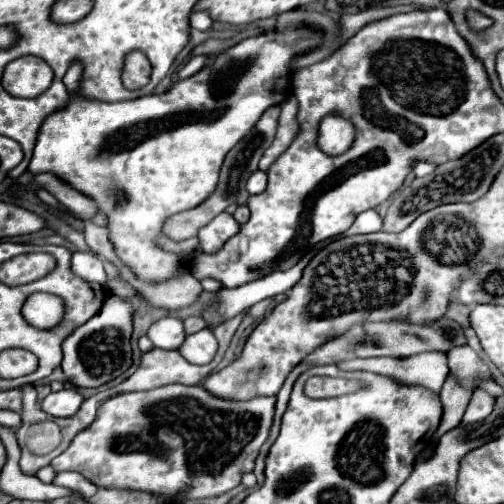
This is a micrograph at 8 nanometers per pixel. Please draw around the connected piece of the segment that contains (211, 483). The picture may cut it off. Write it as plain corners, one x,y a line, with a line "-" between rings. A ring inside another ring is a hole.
166,385
152,391
126,393
100,405
90,427
80,431
70,447
50,465
54,471
76,471
97,487
136,489
164,495
180,495
182,499
200,499
222,495
236,485
246,471
254,469
260,445
268,437
274,417
274,397
258,397
250,401
220,401
208,395
200,385

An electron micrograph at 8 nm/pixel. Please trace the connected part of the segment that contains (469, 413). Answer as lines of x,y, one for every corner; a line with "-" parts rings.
476,389
476,393
472,393
472,399
468,403
468,409
462,417
462,423
472,423
472,421
480,421
484,417
488,417
494,409
494,397
482,389

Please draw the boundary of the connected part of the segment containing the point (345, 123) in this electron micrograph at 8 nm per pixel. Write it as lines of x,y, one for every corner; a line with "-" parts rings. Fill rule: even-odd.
332,113
321,121
317,143
324,153
340,155
352,147
354,137
356,137
356,127
352,125
352,121

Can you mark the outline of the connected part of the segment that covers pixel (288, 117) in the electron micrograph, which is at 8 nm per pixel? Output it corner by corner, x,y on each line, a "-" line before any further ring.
290,95
282,105
282,115
280,115
280,125
278,125
278,133
274,143
270,145
268,151
264,151
258,169
260,171
268,171
268,167
284,153
284,149
290,147
290,143
294,141
296,133
298,133
298,121
296,121
296,113
298,113
298,103
296,97

